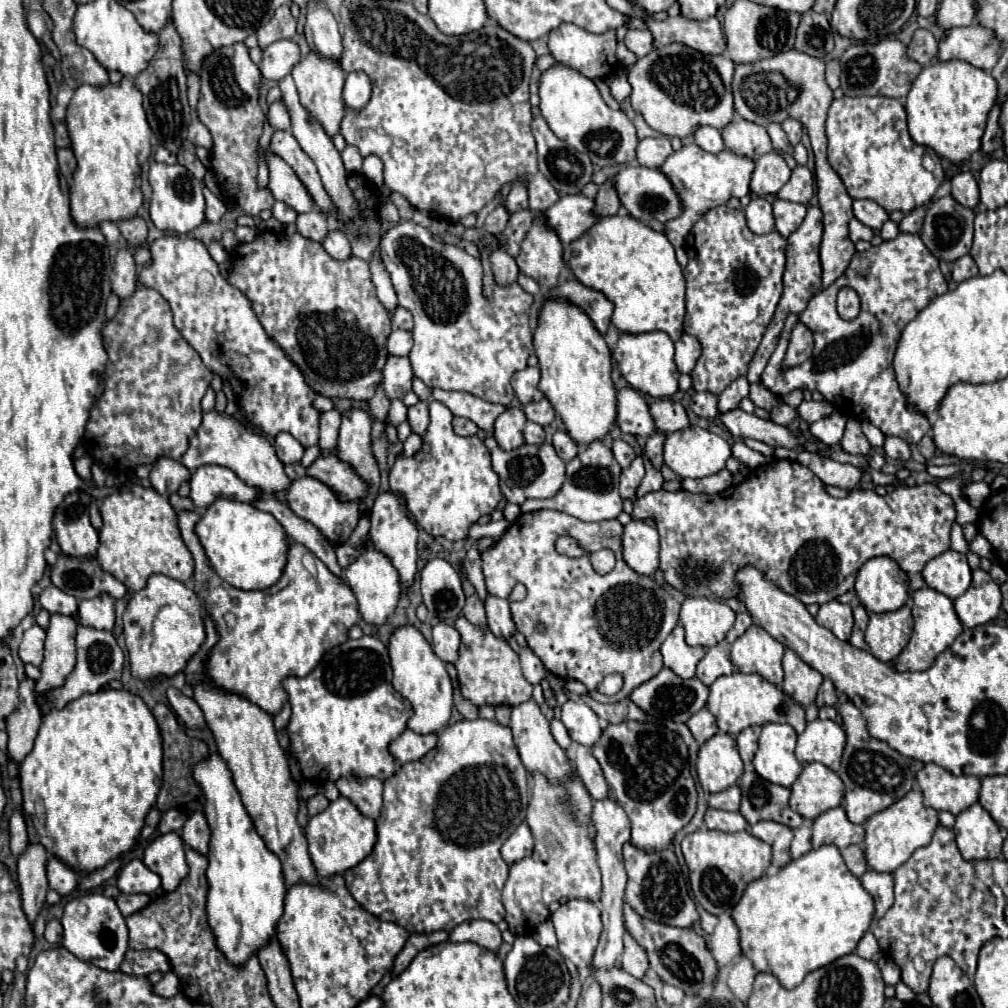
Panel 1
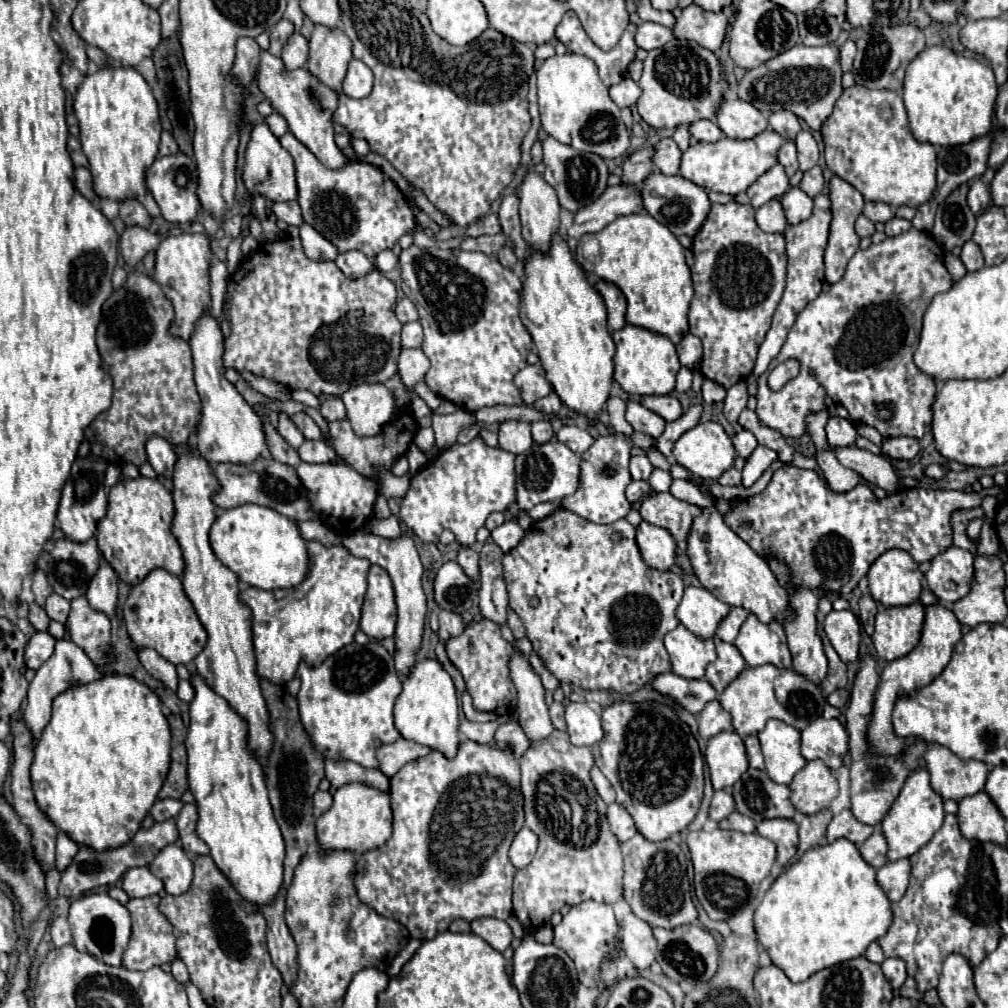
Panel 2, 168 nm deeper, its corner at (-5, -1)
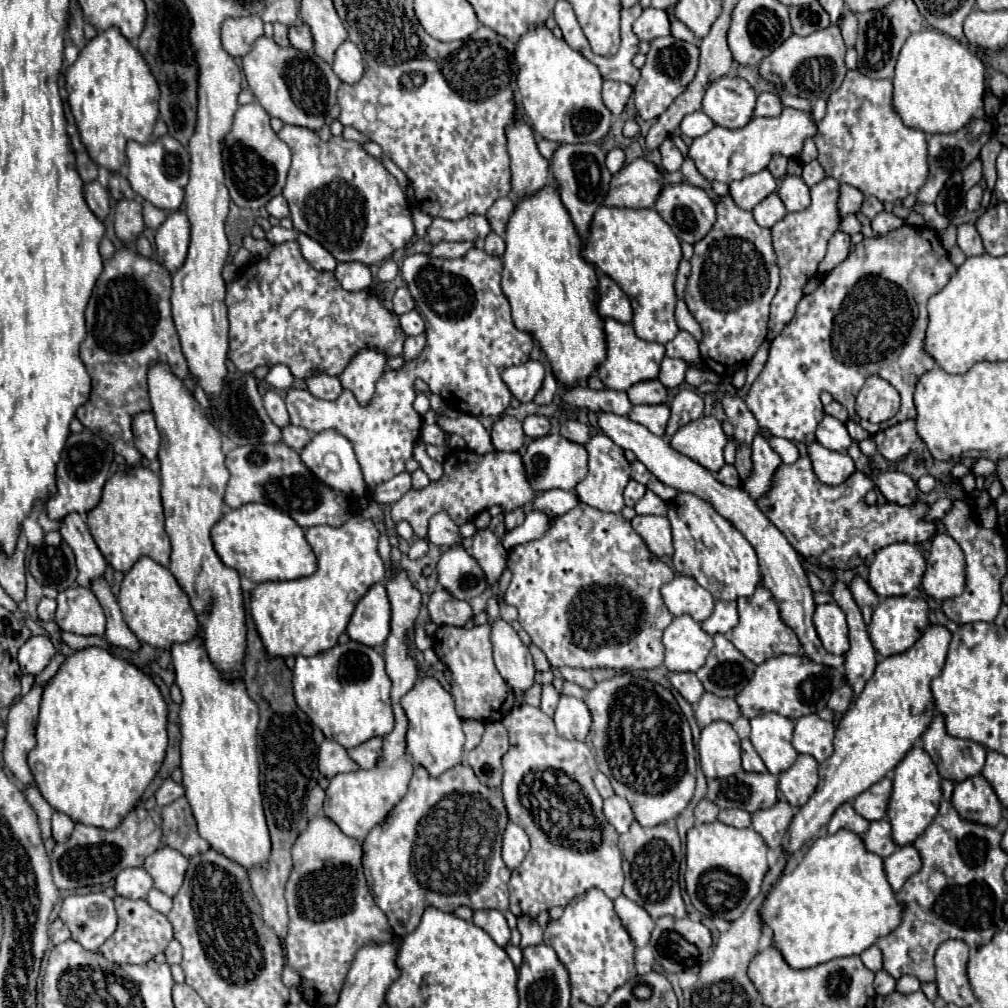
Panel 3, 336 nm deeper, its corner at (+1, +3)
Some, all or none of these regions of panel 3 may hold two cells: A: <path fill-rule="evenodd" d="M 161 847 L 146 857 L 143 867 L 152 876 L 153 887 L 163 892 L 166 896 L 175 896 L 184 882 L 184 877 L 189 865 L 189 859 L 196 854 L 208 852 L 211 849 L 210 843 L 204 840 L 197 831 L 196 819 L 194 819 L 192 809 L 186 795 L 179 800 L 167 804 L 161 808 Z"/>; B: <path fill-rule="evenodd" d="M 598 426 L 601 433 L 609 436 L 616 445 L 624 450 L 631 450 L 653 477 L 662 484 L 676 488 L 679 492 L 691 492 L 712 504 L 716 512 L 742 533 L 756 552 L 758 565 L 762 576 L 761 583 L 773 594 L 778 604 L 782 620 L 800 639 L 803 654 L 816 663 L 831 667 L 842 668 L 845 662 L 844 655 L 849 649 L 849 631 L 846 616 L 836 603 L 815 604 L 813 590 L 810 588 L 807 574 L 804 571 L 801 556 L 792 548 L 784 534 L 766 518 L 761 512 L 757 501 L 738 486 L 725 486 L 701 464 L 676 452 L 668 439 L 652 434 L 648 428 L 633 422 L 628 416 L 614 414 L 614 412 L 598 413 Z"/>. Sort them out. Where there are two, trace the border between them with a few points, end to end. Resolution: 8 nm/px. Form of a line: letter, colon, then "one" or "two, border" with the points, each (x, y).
A: two, border (162, 844), (177, 849), (188, 859)
B: two, border (816, 605), (812, 620), (821, 645), (831, 653), (843, 656)

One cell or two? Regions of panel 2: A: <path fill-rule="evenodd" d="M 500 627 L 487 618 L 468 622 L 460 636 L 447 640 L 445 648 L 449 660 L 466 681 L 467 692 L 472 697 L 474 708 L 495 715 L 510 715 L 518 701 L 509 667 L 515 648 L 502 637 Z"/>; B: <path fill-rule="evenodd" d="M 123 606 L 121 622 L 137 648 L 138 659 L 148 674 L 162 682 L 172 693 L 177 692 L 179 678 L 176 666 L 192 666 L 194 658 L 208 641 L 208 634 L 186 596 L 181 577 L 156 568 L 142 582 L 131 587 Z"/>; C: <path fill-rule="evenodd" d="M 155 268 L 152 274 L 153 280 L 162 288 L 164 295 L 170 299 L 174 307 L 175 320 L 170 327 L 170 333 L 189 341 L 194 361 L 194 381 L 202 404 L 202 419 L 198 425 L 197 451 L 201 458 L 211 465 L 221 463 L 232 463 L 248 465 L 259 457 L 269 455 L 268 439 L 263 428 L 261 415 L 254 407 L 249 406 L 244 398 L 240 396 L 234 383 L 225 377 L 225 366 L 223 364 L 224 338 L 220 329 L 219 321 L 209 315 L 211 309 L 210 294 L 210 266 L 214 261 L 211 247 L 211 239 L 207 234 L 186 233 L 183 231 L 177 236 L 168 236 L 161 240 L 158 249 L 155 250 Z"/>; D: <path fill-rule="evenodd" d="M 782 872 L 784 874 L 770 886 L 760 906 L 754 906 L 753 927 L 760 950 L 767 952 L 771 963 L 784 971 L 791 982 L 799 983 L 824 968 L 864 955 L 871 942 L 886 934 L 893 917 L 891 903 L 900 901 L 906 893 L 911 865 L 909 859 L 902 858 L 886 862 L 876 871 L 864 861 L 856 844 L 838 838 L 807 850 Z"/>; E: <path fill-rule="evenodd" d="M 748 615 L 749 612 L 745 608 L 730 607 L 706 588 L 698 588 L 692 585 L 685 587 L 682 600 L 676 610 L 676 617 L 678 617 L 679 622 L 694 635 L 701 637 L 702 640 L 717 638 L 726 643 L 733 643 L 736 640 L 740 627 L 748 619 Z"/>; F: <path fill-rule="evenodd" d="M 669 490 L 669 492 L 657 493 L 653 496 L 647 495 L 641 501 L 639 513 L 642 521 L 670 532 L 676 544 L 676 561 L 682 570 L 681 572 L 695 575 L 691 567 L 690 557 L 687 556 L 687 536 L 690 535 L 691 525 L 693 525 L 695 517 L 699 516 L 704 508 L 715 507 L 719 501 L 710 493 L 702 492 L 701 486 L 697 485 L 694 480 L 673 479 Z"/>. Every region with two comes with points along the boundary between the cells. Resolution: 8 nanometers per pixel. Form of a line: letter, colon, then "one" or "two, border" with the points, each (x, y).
A: one
B: two, border (137, 650), (150, 647), (175, 666)
C: two, border (207, 314), (204, 313), (197, 320), (189, 340)
D: two, border (876, 871), (875, 880), (891, 902)
E: two, border (731, 607), (717, 626), (715, 631), (716, 637)
F: two, border (669, 493), (686, 501), (703, 508)

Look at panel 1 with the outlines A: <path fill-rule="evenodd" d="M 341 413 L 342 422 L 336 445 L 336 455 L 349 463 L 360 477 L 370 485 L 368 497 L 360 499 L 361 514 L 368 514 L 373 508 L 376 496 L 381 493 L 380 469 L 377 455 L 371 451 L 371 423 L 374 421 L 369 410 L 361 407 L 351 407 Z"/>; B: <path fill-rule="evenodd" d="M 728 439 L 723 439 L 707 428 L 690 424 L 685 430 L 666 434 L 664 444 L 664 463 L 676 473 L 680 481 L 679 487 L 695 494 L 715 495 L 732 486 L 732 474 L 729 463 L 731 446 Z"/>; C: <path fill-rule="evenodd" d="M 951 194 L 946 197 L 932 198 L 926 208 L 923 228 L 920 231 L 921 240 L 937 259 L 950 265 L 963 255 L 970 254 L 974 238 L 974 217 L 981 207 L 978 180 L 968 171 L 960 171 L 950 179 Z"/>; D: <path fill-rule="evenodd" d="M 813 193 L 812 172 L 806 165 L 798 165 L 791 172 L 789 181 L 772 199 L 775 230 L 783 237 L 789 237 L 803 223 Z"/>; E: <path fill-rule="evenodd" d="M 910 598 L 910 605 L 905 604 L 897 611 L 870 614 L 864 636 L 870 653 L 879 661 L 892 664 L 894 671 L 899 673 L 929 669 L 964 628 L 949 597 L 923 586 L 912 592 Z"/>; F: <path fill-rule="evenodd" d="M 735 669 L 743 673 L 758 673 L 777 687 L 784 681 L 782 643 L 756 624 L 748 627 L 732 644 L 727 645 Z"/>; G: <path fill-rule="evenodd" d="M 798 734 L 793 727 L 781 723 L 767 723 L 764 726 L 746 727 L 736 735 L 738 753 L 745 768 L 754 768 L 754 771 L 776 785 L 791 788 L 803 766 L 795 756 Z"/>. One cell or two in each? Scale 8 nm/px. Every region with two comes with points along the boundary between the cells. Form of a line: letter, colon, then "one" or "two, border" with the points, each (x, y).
A: one
B: two, border (729, 471), (723, 468), (707, 476), (699, 478), (685, 477), (680, 480)
C: two, border (950, 195), (960, 204), (974, 210)
D: two, border (775, 197), (800, 202), (806, 206)
E: two, border (910, 604), (913, 619), (911, 634), (908, 642), (892, 663)
F: one
G: two, border (762, 726), (757, 746), (751, 766)

